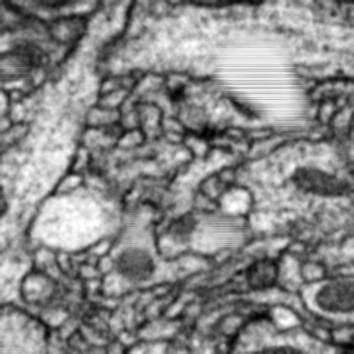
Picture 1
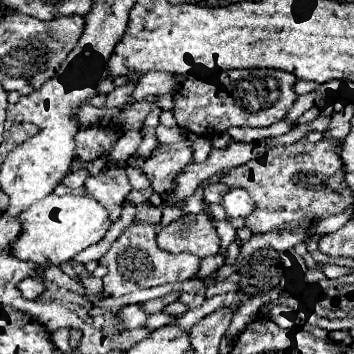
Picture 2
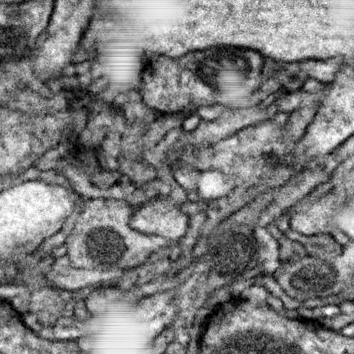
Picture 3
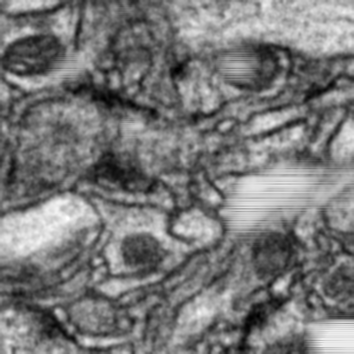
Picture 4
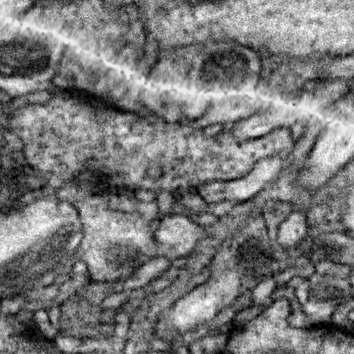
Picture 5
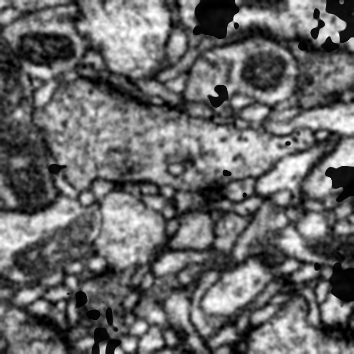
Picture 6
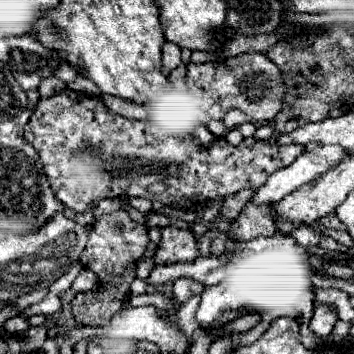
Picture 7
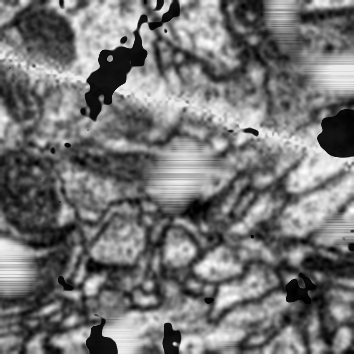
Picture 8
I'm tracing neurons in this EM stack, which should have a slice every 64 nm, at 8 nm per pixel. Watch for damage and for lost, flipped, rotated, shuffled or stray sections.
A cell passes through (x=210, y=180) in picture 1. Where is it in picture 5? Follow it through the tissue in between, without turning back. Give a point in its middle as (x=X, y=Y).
(x=213, y=193)

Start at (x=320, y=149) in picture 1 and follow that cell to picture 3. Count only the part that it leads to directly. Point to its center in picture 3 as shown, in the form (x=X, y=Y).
(x=262, y=155)

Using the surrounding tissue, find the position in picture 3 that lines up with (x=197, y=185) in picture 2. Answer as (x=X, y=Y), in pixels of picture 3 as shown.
(x=167, y=166)

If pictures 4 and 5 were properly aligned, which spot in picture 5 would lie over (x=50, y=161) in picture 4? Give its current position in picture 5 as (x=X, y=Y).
(x=34, y=164)

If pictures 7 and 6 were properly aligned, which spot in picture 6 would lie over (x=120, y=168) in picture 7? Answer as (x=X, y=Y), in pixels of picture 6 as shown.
(x=131, y=154)

